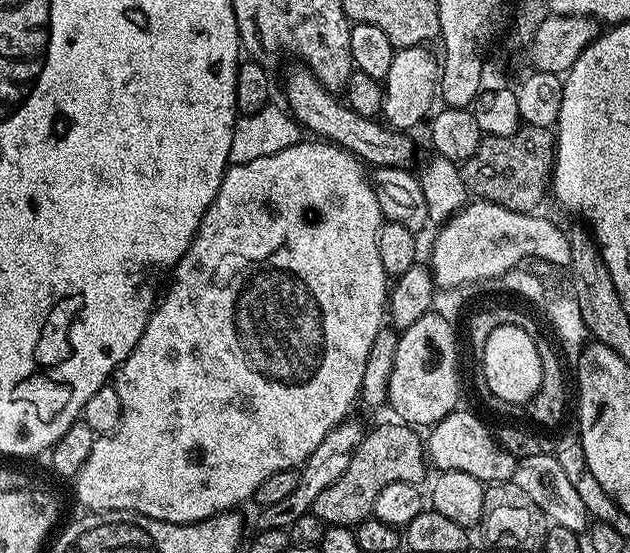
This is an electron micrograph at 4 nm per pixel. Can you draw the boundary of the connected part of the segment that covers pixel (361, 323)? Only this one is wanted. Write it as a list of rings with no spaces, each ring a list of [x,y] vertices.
[[[308,142],[292,144],[287,150],[279,150],[279,154],[271,154],[267,158],[255,158],[255,162],[250,164],[238,164],[226,168],[223,182],[219,186],[207,214],[197,227],[196,236],[189,243],[189,249],[185,251],[183,258],[173,267],[171,273],[173,281],[170,282],[169,289],[166,292],[164,289],[159,303],[149,316],[147,326],[143,330],[135,350],[131,350],[131,354],[118,366],[117,371],[111,377],[111,387],[119,398],[121,417],[115,431],[98,435],[97,441],[91,446],[91,454],[88,456],[83,470],[75,478],[77,500],[85,507],[85,510],[93,514],[98,512],[137,512],[141,516],[166,520],[172,524],[190,524],[196,520],[206,520],[220,512],[236,509],[241,506],[237,504],[243,503],[248,496],[249,499],[256,497],[259,486],[263,486],[263,482],[267,482],[267,478],[271,478],[271,474],[279,474],[279,470],[296,469],[298,466],[304,465],[306,458],[319,446],[319,442],[323,442],[323,438],[327,438],[331,429],[336,428],[342,420],[350,415],[349,407],[355,402],[358,403],[361,395],[361,383],[363,382],[363,370],[367,370],[367,354],[371,354],[371,342],[375,342],[375,334],[379,334],[379,330],[387,320],[387,277],[380,262],[379,242],[377,241],[377,231],[382,226],[383,215],[374,189],[370,185],[368,188],[361,178],[358,161],[332,142],[317,143],[321,144],[308,144]]]

